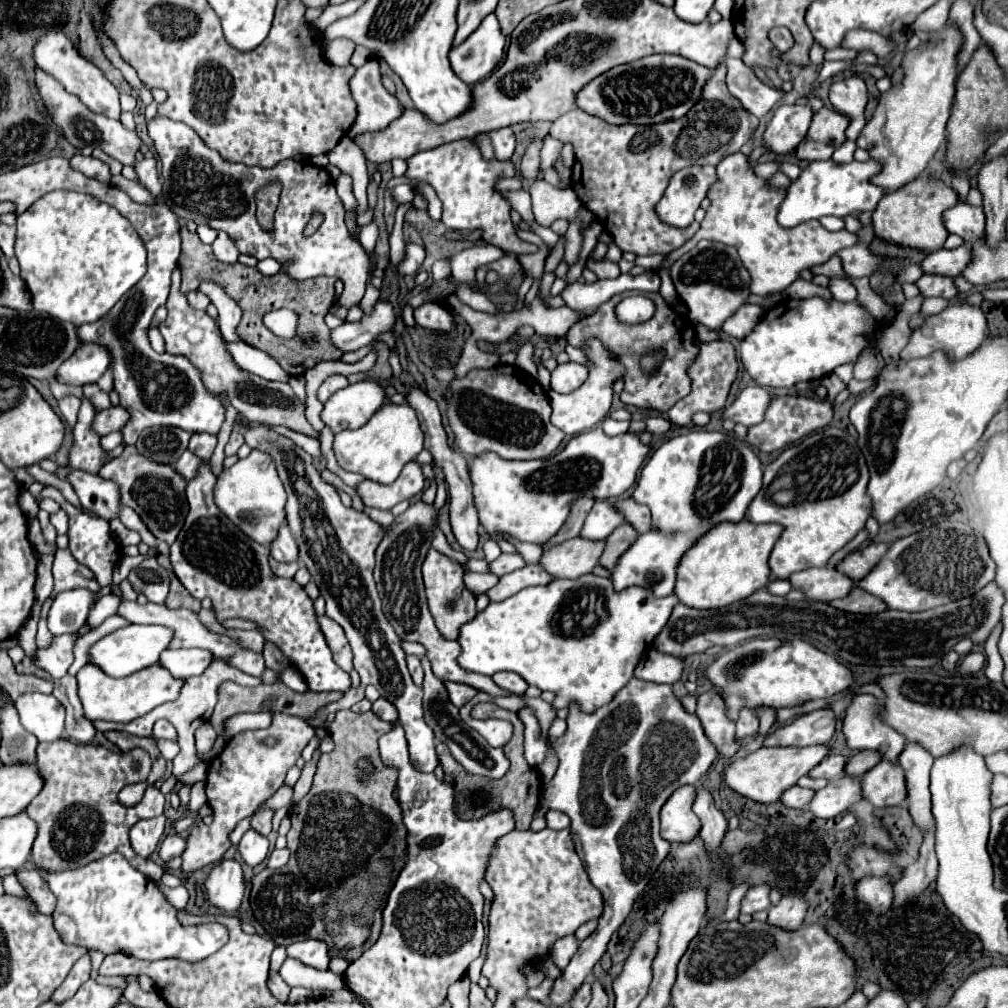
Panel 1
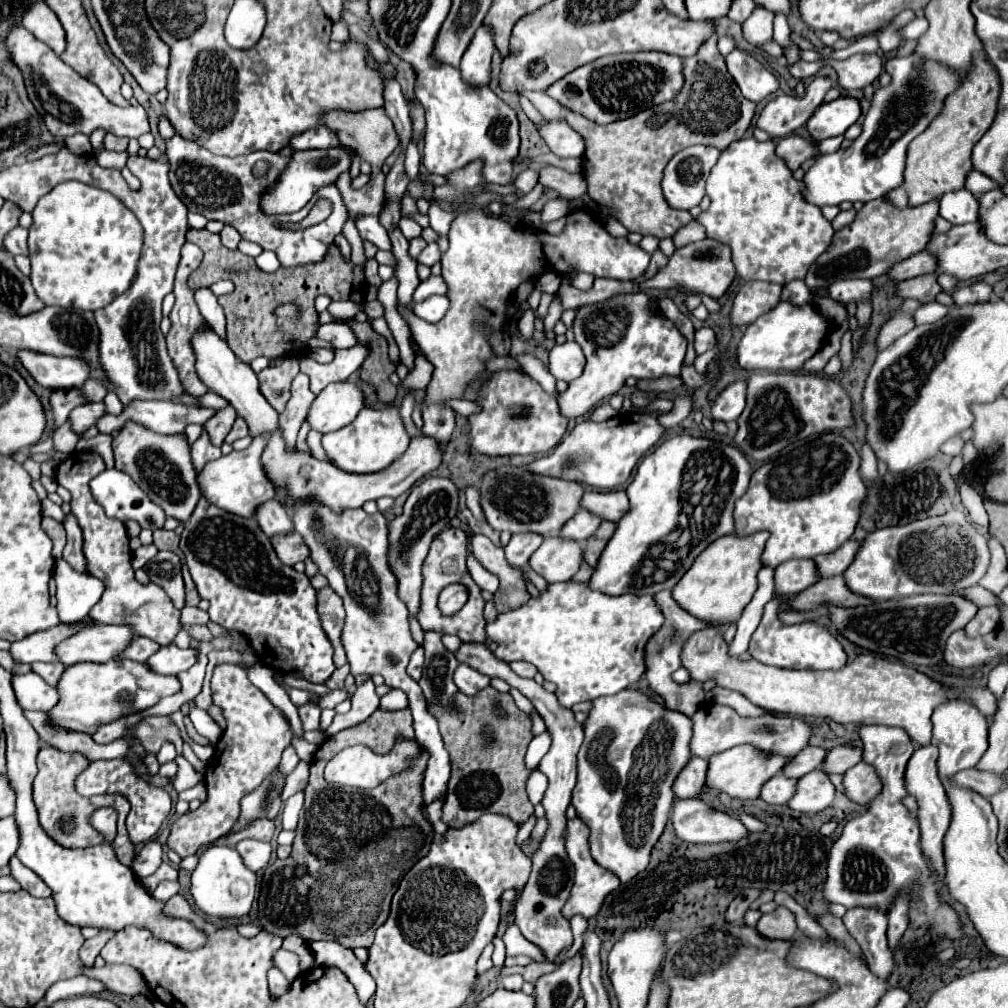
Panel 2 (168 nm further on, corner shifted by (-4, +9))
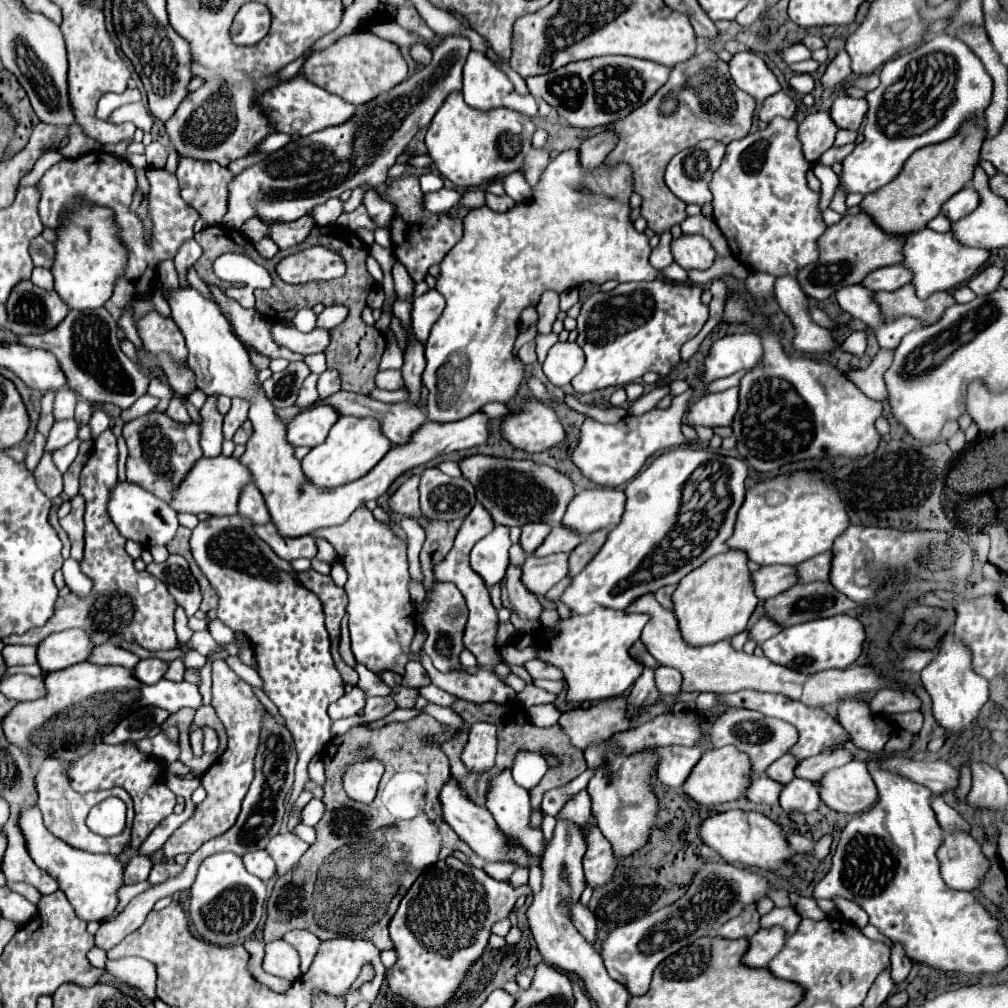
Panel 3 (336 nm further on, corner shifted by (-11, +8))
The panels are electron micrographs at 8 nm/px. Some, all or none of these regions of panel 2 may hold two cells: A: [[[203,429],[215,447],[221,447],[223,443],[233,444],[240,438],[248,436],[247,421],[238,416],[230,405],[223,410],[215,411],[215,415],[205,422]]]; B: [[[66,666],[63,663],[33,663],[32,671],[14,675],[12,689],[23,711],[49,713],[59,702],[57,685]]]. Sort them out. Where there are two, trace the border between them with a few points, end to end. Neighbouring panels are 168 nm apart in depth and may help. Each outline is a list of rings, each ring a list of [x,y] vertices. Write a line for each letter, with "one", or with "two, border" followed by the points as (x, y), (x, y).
A: two, border (237, 415), (224, 437), (224, 442)
B: two, border (31, 671), (34, 671), (55, 687)

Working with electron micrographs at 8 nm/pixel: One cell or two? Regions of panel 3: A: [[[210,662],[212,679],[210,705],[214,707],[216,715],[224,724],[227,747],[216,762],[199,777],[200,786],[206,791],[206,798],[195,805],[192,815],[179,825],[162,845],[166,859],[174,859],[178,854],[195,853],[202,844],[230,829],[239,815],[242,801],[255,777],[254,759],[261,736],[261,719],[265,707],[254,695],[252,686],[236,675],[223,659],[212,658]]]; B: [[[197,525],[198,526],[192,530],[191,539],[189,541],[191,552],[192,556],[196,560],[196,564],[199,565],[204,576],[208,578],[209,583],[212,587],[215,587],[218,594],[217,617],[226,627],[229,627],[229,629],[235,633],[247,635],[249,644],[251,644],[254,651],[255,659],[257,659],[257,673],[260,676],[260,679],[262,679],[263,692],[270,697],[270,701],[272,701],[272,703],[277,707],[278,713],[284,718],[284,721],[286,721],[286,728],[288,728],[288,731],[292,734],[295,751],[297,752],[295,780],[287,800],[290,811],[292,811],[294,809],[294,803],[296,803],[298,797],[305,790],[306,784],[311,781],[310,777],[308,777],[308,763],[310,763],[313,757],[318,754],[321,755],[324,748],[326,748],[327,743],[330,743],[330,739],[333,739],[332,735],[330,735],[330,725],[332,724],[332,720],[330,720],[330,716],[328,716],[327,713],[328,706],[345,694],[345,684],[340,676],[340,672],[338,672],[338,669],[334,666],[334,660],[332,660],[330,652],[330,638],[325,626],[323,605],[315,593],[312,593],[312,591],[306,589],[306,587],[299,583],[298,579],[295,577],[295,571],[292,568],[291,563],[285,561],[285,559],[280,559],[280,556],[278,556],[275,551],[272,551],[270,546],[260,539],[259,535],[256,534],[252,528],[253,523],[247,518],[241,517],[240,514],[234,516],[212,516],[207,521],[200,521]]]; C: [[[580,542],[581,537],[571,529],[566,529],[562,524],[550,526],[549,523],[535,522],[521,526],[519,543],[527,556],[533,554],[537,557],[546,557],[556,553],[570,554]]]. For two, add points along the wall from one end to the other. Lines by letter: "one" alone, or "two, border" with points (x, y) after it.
A: one
B: one
C: two, border (552, 526), (543, 541), (533, 551), (533, 554)

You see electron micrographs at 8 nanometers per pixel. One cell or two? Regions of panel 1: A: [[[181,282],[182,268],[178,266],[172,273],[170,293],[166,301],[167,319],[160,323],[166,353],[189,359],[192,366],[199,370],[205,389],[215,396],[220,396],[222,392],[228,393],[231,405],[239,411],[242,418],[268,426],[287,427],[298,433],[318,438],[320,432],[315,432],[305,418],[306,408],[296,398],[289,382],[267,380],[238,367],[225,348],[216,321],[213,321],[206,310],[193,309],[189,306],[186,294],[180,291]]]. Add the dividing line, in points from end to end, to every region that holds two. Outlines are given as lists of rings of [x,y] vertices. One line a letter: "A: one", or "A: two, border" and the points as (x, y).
A: one

